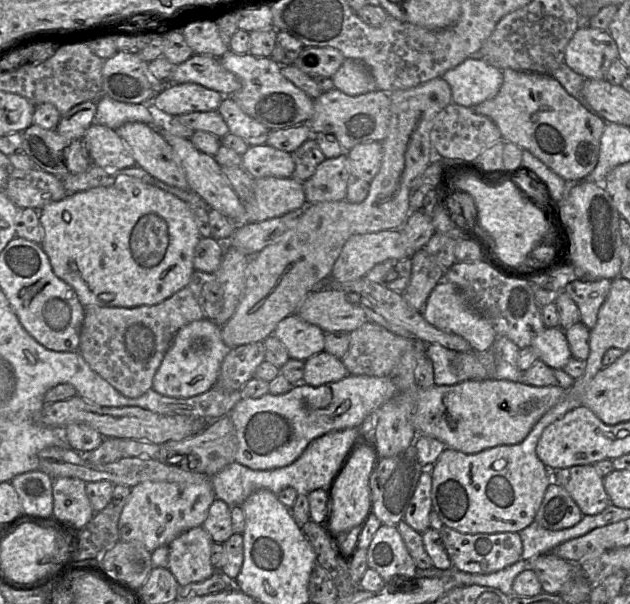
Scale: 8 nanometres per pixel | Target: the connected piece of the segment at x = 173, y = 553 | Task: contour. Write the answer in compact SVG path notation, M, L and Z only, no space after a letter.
M203 526L181 533L168 544L167 568L180 586L201 582L215 572L211 563L212 544Z

